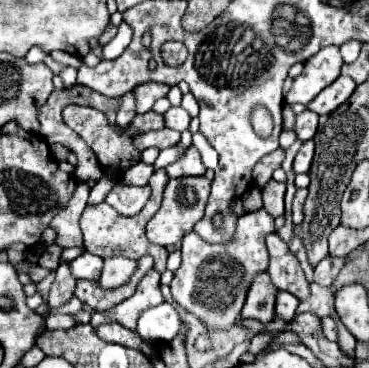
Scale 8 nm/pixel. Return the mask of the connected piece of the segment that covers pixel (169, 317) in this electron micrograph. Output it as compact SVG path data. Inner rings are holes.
M167 302L151 306L141 312L137 320L137 332L147 342L169 342L181 328L181 318Z

